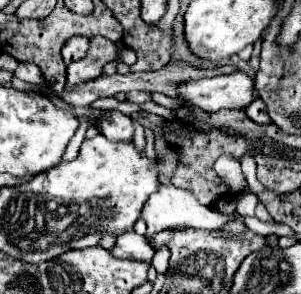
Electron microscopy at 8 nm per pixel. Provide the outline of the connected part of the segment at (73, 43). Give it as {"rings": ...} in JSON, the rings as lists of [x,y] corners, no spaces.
{"rings":[[[80,36],[70,38],[66,42],[64,50],[66,50],[66,64],[70,64],[72,60],[80,60],[80,58],[84,58],[84,54],[88,50],[88,38],[80,38]]]}

